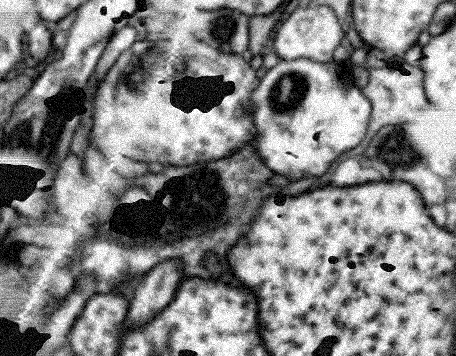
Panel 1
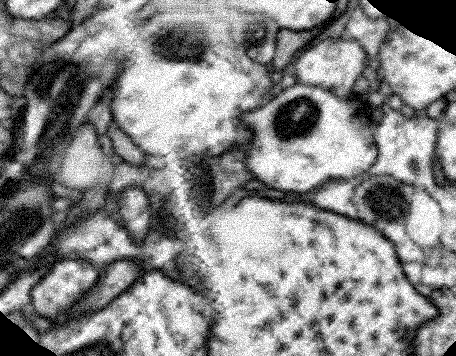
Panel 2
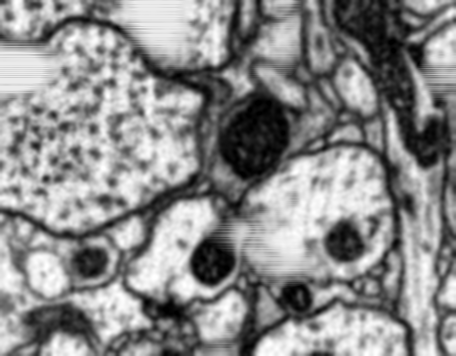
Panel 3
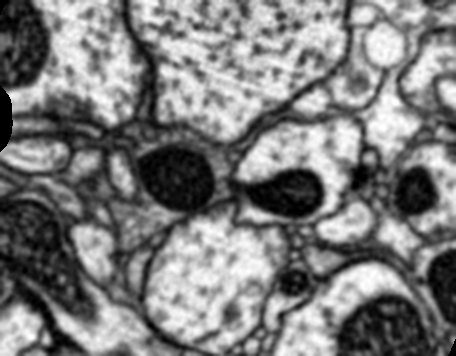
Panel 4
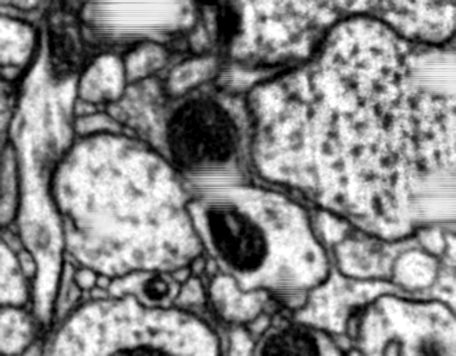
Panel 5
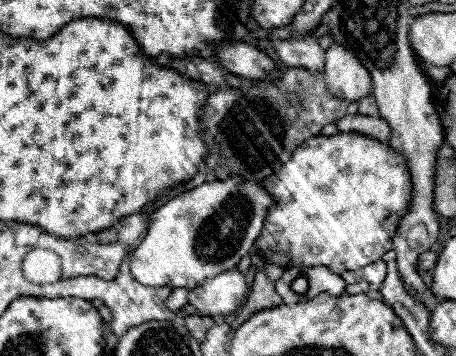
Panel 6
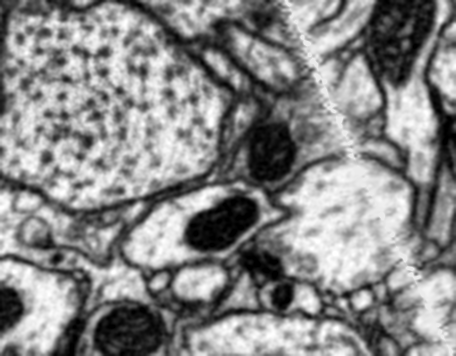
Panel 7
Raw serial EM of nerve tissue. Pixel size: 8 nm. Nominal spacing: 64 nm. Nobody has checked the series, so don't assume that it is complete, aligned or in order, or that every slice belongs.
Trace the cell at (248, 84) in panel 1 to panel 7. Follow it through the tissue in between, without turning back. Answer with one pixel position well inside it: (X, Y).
(354, 220)

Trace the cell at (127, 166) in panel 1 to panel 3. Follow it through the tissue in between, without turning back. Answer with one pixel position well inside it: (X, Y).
(350, 132)

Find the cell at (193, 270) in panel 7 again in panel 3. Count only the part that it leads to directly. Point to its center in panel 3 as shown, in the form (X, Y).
(219, 322)

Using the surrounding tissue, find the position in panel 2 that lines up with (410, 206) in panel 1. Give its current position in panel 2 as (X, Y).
(384, 258)

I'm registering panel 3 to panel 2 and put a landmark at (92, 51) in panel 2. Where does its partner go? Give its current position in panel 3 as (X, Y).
(418, 188)

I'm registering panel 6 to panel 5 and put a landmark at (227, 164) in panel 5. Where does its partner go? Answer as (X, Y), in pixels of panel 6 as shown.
(226, 161)

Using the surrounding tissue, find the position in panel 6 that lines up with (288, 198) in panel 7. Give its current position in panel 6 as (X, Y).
(286, 181)

